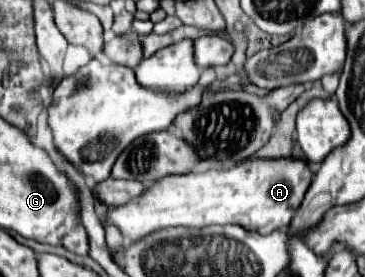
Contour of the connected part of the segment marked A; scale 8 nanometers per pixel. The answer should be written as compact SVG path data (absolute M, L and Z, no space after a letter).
M252 158L228 170L166 176L148 184L146 192L146 184L136 180L108 178L98 184L96 198L106 206L116 206L108 210L108 220L112 220L120 228L122 236L130 242L170 226L202 228L210 224L238 224L246 230L270 234L272 230L292 222L298 206L302 204L304 192L312 182L312 176L310 164L302 158Z

